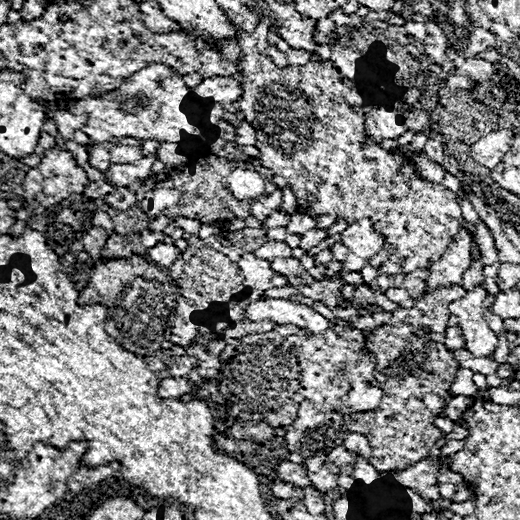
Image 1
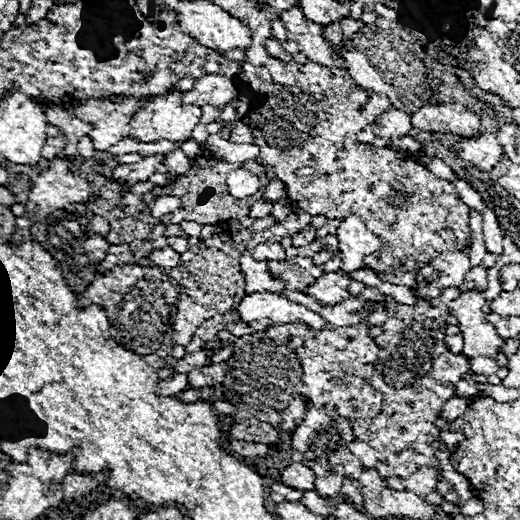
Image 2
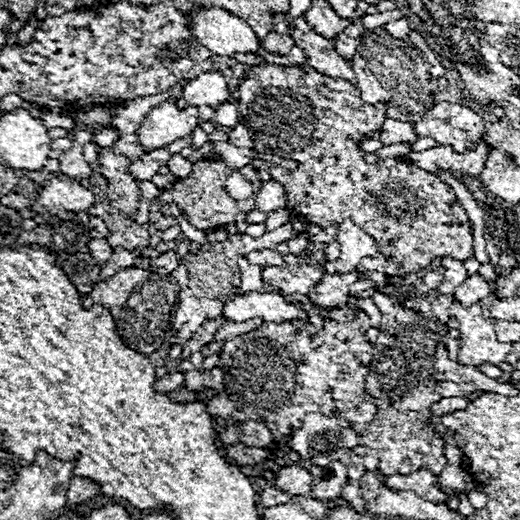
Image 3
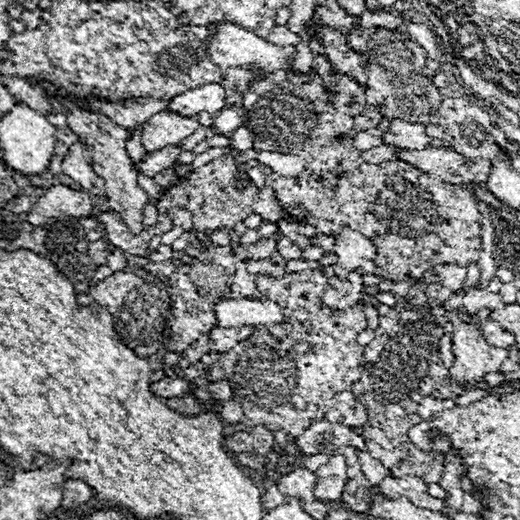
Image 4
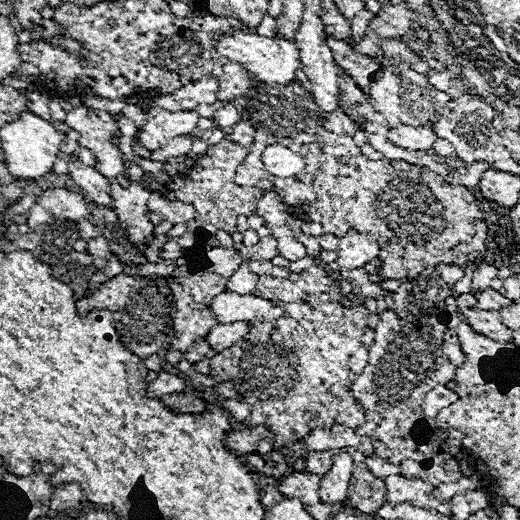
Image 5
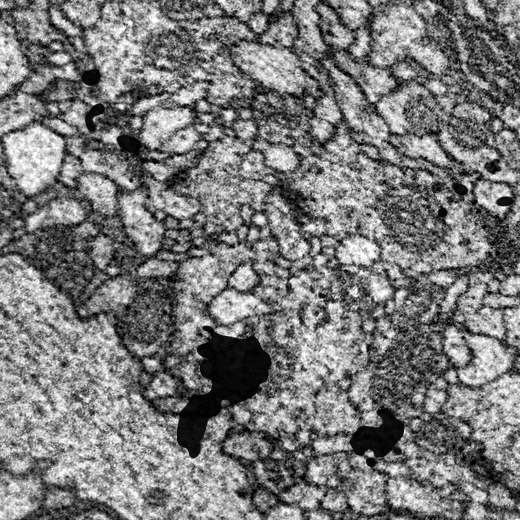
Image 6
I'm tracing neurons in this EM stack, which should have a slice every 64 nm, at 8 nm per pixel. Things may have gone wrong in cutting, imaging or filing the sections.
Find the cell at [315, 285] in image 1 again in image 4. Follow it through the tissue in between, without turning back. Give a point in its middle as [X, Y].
[340, 295]

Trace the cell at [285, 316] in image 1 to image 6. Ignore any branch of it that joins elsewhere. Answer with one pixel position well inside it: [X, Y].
[229, 307]

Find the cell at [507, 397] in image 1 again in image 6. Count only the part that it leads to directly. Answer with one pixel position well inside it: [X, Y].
[389, 395]

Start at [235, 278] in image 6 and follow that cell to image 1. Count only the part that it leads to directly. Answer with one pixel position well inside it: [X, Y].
[259, 277]

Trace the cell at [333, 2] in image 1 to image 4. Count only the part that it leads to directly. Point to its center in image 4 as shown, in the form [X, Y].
[331, 13]

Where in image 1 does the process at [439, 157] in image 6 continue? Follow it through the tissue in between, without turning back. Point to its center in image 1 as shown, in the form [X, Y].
[389, 123]

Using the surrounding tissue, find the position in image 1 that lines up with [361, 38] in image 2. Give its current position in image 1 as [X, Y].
[358, 38]

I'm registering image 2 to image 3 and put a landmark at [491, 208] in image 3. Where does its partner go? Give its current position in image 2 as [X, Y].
[497, 207]

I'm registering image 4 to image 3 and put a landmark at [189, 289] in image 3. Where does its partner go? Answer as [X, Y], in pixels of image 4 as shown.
[186, 293]

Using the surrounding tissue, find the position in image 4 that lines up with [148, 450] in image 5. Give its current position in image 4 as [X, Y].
[151, 453]

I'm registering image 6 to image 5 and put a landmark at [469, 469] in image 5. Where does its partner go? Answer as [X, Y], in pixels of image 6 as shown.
[472, 464]

